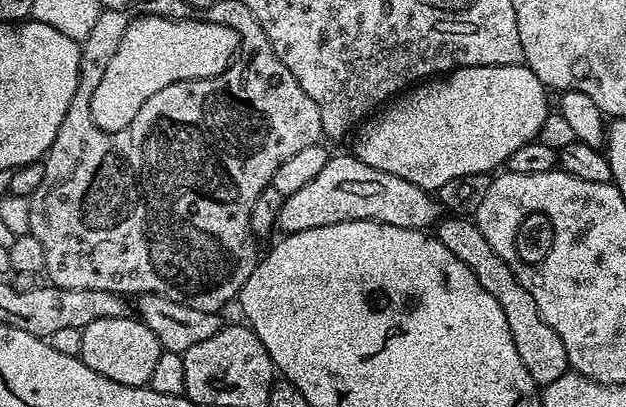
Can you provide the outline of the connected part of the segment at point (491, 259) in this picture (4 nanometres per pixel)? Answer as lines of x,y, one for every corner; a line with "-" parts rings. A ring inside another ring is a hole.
444,217
437,222
434,234
458,261
465,263
478,277
478,285
502,305
502,313
506,313
506,322
510,325
510,337
514,337
514,349
518,349
518,357
522,357
522,365
526,365
526,373
535,381
536,386
544,388
550,381
558,381
570,370
566,357
566,345
562,345
562,337
542,321
542,313
538,313
538,305
534,305
534,297
518,281
516,272
490,249
486,237
482,237
482,229
478,229
475,221
468,217

